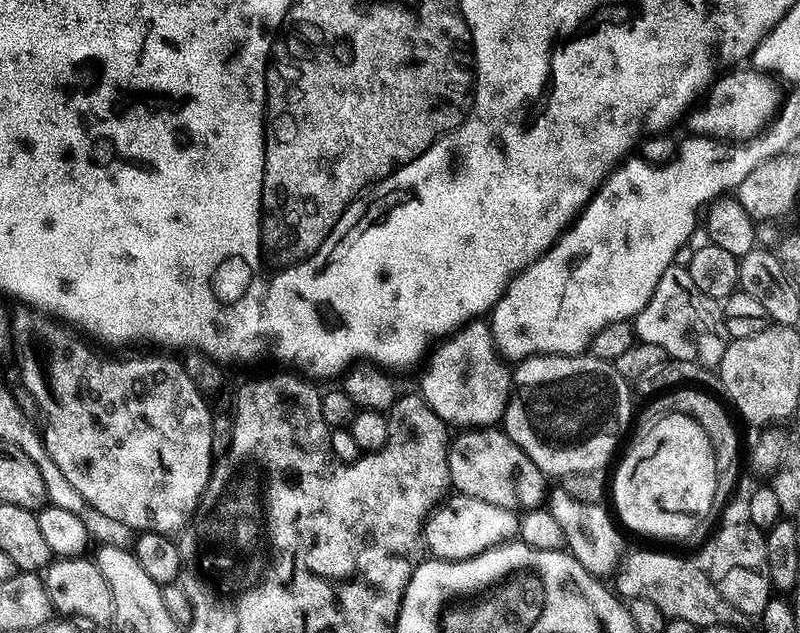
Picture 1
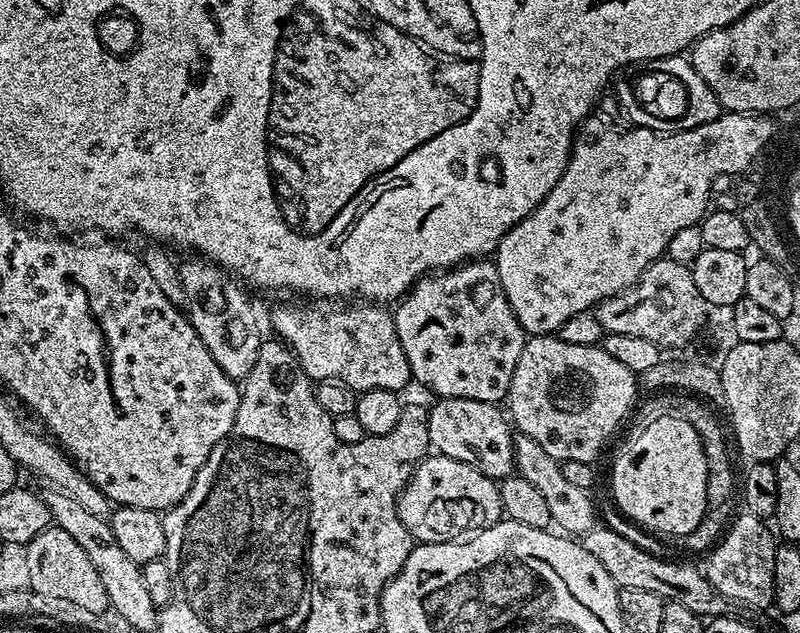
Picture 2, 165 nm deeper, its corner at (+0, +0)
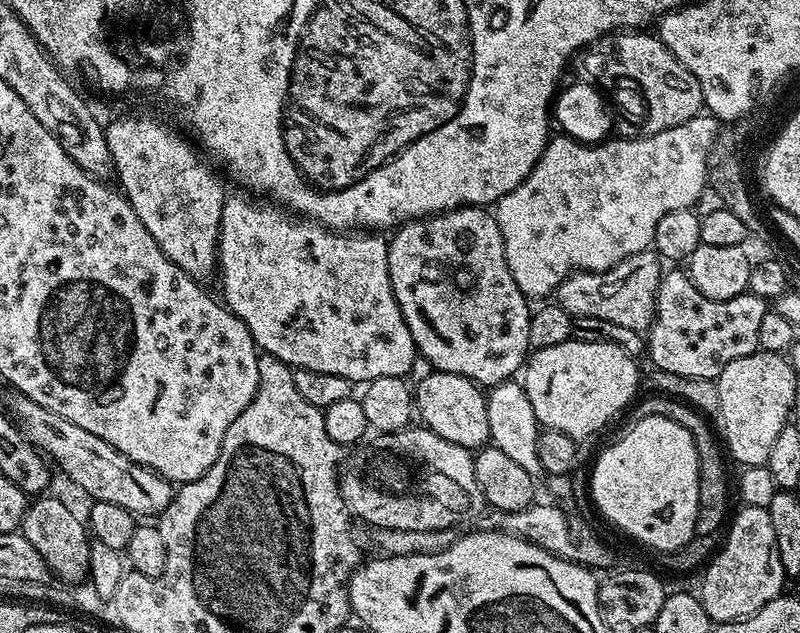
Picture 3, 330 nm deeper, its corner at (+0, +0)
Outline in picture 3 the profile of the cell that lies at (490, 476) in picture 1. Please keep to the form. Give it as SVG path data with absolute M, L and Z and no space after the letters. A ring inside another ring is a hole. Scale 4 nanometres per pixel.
M429 371L429 376L424 376L414 384L414 408L422 419L423 427L430 429L438 438L452 442L454 446L462 446L469 450L479 450L490 441L490 422L486 418L486 396L481 385L474 383L470 378L462 378L462 374L449 372Z

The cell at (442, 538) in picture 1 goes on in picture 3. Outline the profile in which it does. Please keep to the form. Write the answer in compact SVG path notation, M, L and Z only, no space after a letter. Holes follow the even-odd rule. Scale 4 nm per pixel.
M409 426L375 439L368 449L357 447L338 472L344 507L357 521L394 530L455 529L456 524L485 511L484 495L478 490L478 478L474 478L474 456L469 449L454 446L423 426Z

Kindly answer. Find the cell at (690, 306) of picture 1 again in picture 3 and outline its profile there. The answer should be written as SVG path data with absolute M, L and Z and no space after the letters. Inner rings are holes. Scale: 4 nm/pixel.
M645 250L618 262L604 272L574 272L554 293L554 302L574 318L602 318L644 334L656 316L656 296L660 292L662 260L655 251Z

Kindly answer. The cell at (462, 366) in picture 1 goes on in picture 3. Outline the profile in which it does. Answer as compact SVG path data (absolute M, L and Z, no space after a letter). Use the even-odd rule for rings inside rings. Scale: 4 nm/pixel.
M487 207L452 208L448 212L438 212L434 216L426 216L399 225L388 240L388 273L390 286L394 290L394 298L402 310L402 318L406 318L406 326L410 326L410 334L416 343L416 351L423 359L425 356L432 363L431 367L435 371L462 374L462 378L470 378L476 384L491 386L513 379L523 369L530 355L530 318L533 309L528 308L529 297L524 296L522 290L518 290L518 282L514 282L514 274L510 274L510 266L506 262L506 250L502 242L502 230L498 226L495 215Z

